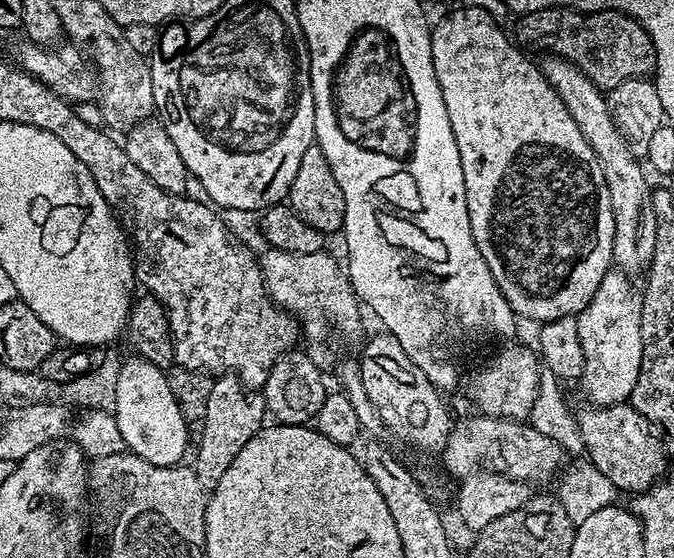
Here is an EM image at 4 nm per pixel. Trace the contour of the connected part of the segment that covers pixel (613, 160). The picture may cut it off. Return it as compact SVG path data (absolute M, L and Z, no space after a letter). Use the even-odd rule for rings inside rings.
M566 58L539 61L540 73L546 82L562 98L566 110L578 122L588 145L594 150L596 163L600 165L604 180L608 184L608 193L612 209L616 212L614 230L614 250L612 263L629 278L643 277L652 267L654 246L656 245L656 208L654 207L654 188L648 185L644 177L645 169L641 161L628 149L616 123L608 112L605 93L584 72L581 72Z

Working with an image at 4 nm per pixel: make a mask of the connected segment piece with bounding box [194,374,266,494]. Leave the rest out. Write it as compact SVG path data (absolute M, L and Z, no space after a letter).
M220 374L213 379L210 399L206 401L206 422L198 434L200 445L196 448L194 461L198 486L202 486L205 493L211 494L218 482L222 482L222 474L230 470L230 462L238 458L242 446L246 446L246 442L250 442L250 438L254 438L265 424L266 409L259 391L245 388L235 374Z

